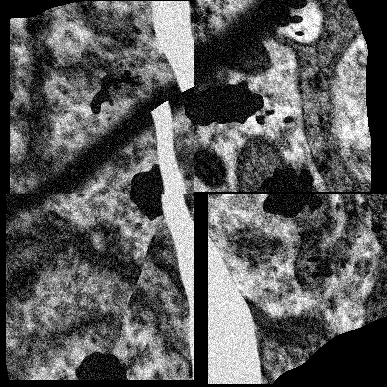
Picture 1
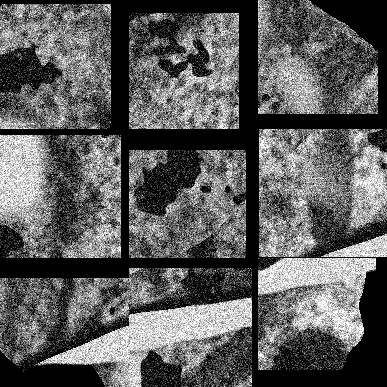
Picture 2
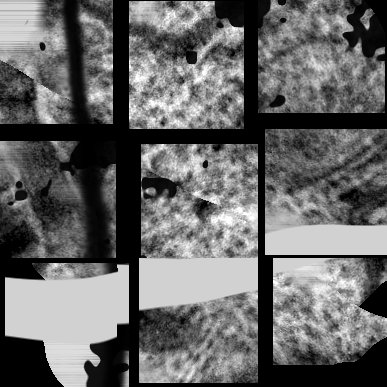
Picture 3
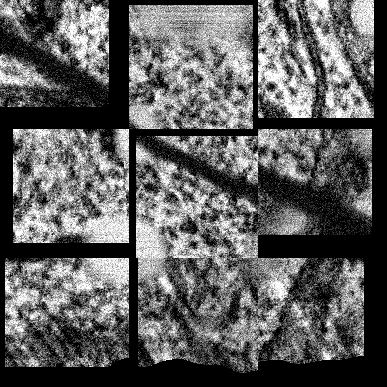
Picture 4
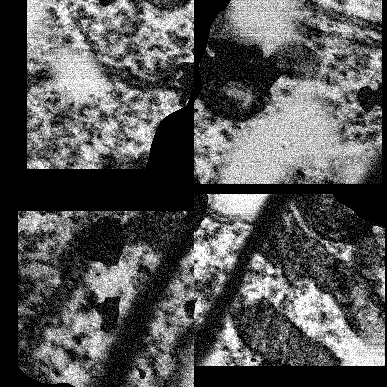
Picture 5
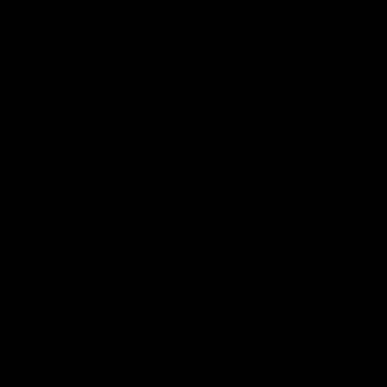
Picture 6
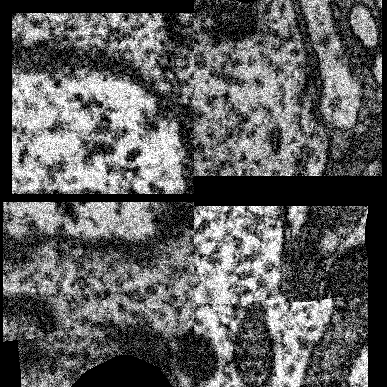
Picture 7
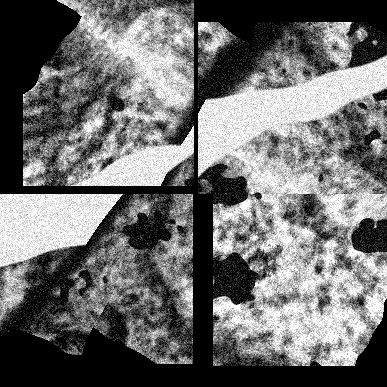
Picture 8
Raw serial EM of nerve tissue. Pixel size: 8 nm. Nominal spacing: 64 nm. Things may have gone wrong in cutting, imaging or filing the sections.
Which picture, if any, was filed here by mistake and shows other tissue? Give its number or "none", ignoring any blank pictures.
none

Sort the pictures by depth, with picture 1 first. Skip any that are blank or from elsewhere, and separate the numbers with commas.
1, 2, 3, 4, 5, 7, 8

